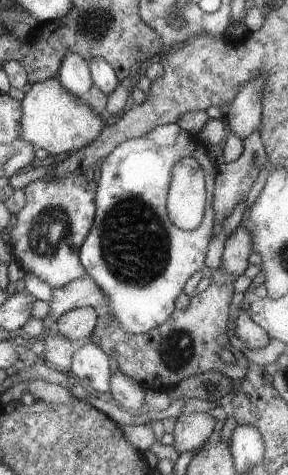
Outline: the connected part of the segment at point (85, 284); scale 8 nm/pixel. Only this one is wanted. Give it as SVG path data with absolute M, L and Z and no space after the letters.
M91 276L70 281L67 285L54 288L53 299L49 301L50 310L47 318L44 318L44 328L54 328L55 321L66 311L83 306L93 306L98 310L105 310L108 305L108 297L99 288L99 284Z

